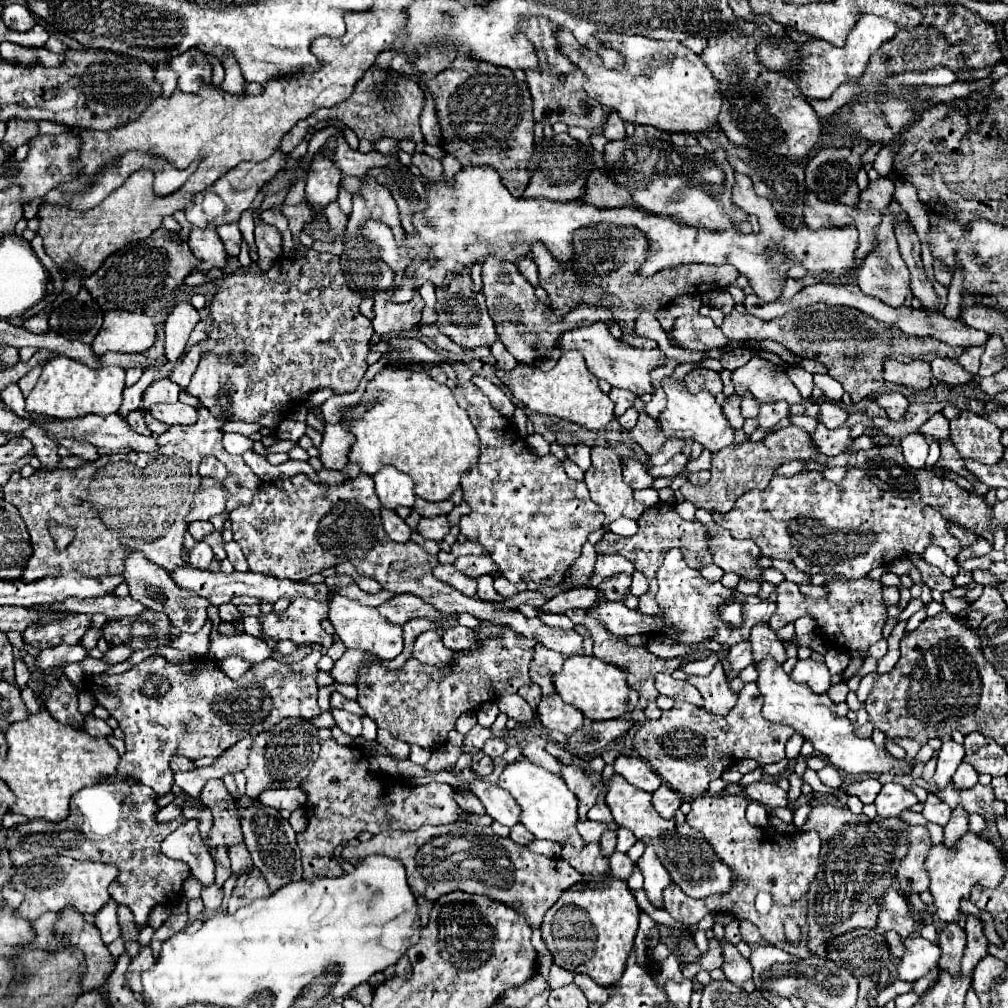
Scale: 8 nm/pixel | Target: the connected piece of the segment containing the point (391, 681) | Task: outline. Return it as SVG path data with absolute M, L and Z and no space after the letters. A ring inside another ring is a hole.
M483 622L477 632L477 640L483 648L469 654L457 654L457 662L451 672L443 672L409 658L399 670L389 670L379 662L363 662L357 670L357 702L367 710L367 716L375 720L379 728L385 728L407 744L417 744L425 750L435 750L447 742L447 734L455 728L455 720L485 704L493 702L501 694L519 694L529 706L537 706L541 700L541 688L529 678L529 662L533 660L533 640L515 634L509 626Z

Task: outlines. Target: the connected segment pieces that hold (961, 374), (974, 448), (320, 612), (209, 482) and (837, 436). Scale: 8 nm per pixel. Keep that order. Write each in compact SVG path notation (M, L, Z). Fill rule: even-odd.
M940 357L933 360L933 374L939 382L945 382L945 384L965 384L973 378L969 372L965 372L959 366L957 361Z
M961 412L959 418L951 420L951 442L963 458L971 458L981 464L997 464L1003 458L999 438L1001 430L975 412Z
M297 598L283 614L271 612L261 616L261 626L275 640L293 640L295 644L315 642L327 650L333 644L333 638L321 628L321 618L327 616L327 610L329 602Z
M203 478L201 486L193 498L193 506L189 512L187 524L193 520L209 520L215 514L221 514L225 510L225 490L219 480Z
M817 424L815 432L809 434L813 438L813 444L821 450L821 454L825 456L837 456L841 454L849 444L851 444L851 436L849 436L849 428L841 426L841 428L825 428L825 424Z

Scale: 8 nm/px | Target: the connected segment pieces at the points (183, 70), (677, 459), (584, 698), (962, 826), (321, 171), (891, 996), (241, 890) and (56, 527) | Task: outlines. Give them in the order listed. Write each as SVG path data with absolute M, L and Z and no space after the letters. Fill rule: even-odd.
M187 50L185 54L171 60L171 68L179 72L179 90L197 92L201 84L211 82L211 66L205 62L203 52Z
M677 454L677 456L673 456L667 464L663 464L663 466L653 466L653 468L649 470L649 474L653 474L655 478L659 478L659 476L677 476L677 474L681 474L681 472L685 470L687 464L689 464L689 458L683 456L683 454Z
M573 656L565 660L563 670L553 676L553 684L563 702L575 706L589 720L611 720L621 718L635 710L639 694L627 684L627 670L607 664L595 656Z
M955 808L951 812L951 820L945 826L945 846L955 846L963 834L969 832L969 814L965 808Z
M323 150L311 162L305 186L305 200L313 206L327 206L337 200L337 186L341 180L341 168L323 156Z
M896 981L887 988L881 990L876 999L876 1005L879 1007L884 1007L888 1001L894 1000L897 995L908 992L903 990L905 987L907 987L906 985L907 984L905 983L902 984L901 981ZM899 988L901 988L901 990L899 990Z
M253 868L249 872L239 874L239 880L237 880L233 894L229 898L229 904L227 904L227 912L233 914L241 906L247 906L249 902L253 902L257 898L267 898L267 896L271 896L271 890L269 890L263 874L257 868Z
M51 524L49 530L51 530L51 538L59 550L65 550L75 538L75 530L65 524Z

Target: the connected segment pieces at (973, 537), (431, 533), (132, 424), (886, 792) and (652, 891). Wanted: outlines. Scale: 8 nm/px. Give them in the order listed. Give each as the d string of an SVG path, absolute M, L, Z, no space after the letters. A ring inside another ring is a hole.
M947 520L947 530L949 530L955 538L961 540L961 546L973 546L973 544L977 542L977 538L979 538L975 532L965 530L965 528L959 528L953 520Z
M439 514L435 518L421 518L419 522L419 528L417 532L427 538L427 540L443 540L447 534L449 534L451 526L449 526L449 520L447 520L447 514Z
M137 410L129 412L129 416L127 416L127 422L129 422L129 428L131 428L133 432L137 432L137 434L145 434L145 436L149 436L149 434L151 434L151 430L147 428L147 424L145 424L143 416L141 416Z
M885 784L875 798L875 806L879 816L899 816L903 810L909 810L917 804L917 796L903 788L901 784Z
M653 846L645 848L645 854L639 858L637 866L645 878L643 888L647 892L649 902L655 908L663 908L663 890L665 890L665 886L671 884L671 878L669 878L669 872L665 870L665 866L659 862Z

